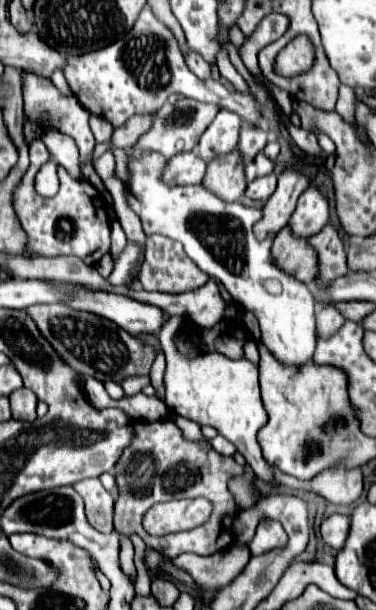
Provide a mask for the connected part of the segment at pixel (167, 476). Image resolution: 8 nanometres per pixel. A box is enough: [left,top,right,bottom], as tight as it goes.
[115,420,245,556]

